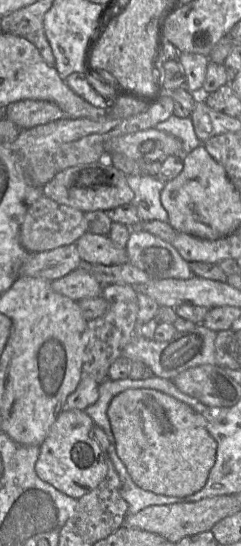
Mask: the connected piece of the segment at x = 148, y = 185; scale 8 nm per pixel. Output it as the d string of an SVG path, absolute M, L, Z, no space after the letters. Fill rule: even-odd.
M129 175L127 182L134 192L131 203L137 208L140 220L169 222L168 213L161 203L165 183L150 175Z

